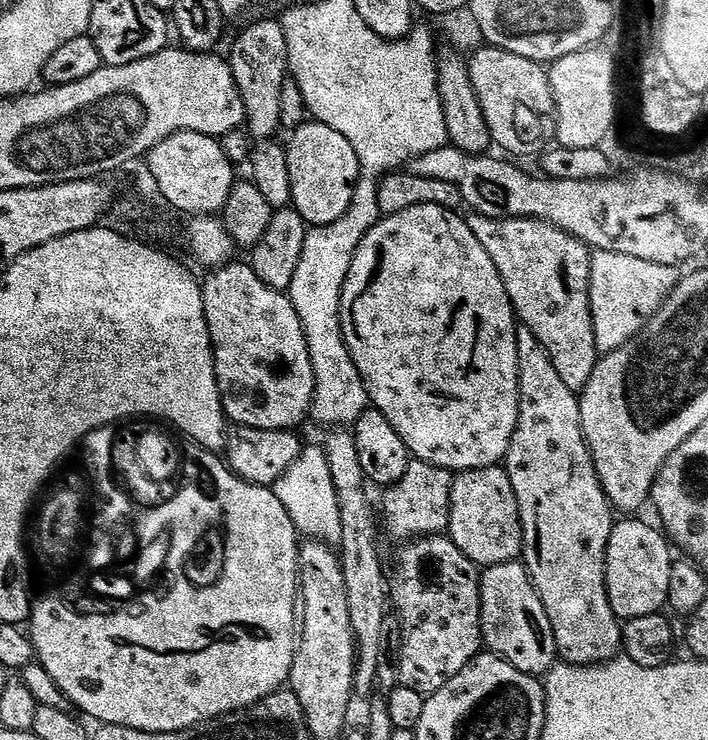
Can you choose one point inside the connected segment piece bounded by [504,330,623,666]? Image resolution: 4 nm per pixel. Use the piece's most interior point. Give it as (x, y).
(566, 519)

